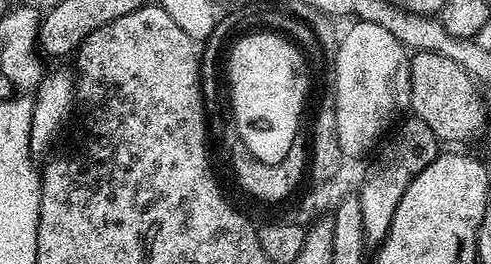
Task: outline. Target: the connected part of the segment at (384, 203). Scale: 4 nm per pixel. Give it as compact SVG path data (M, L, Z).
M409 116L396 123L392 133L380 143L376 151L377 159L366 168L361 178L361 188L355 192L362 209L366 243L380 244L385 241L395 216L395 208L399 208L399 200L403 200L403 192L411 188L411 180L415 180L415 176L419 176L427 164L434 162L438 153L439 143L435 132L431 132L430 126L423 124L423 120Z

